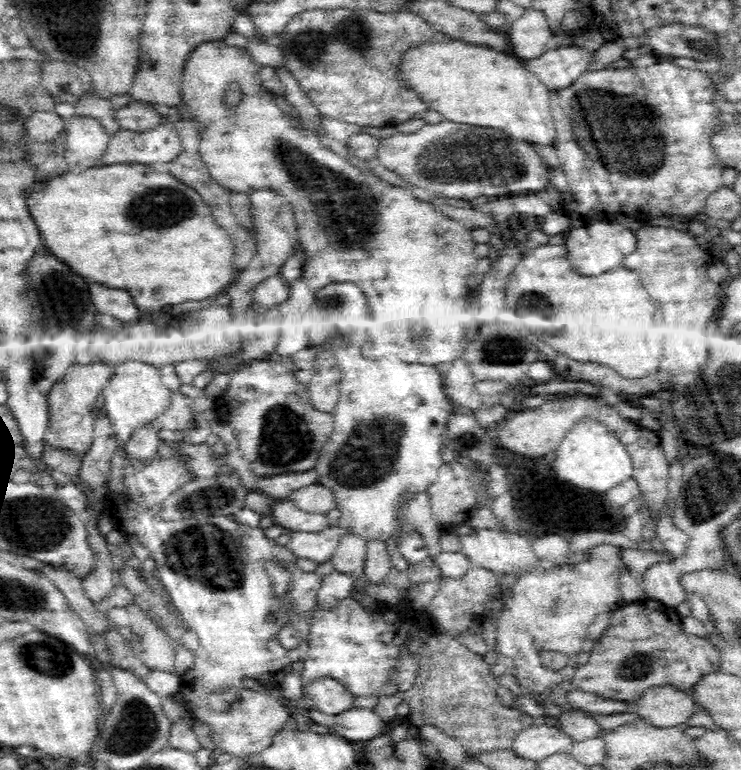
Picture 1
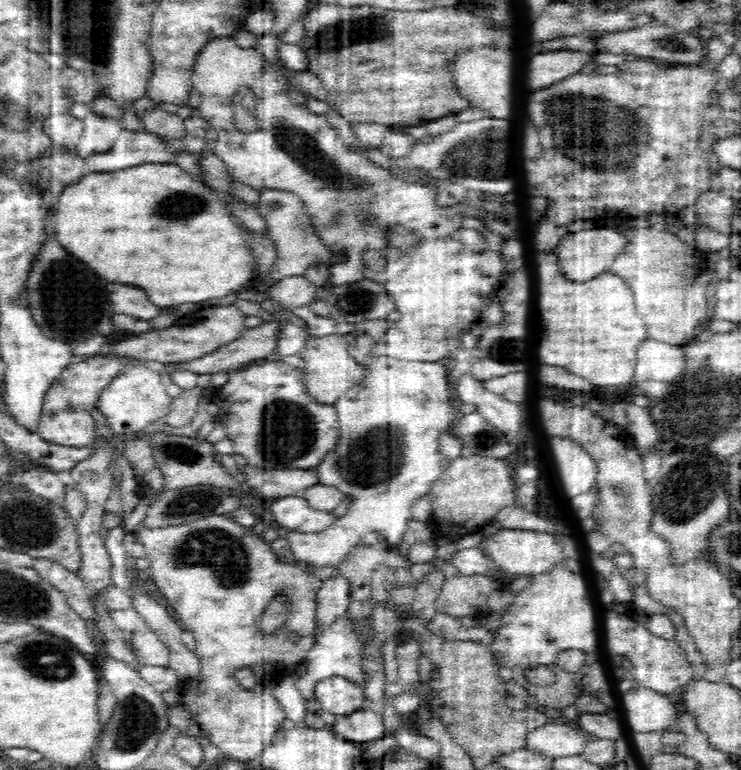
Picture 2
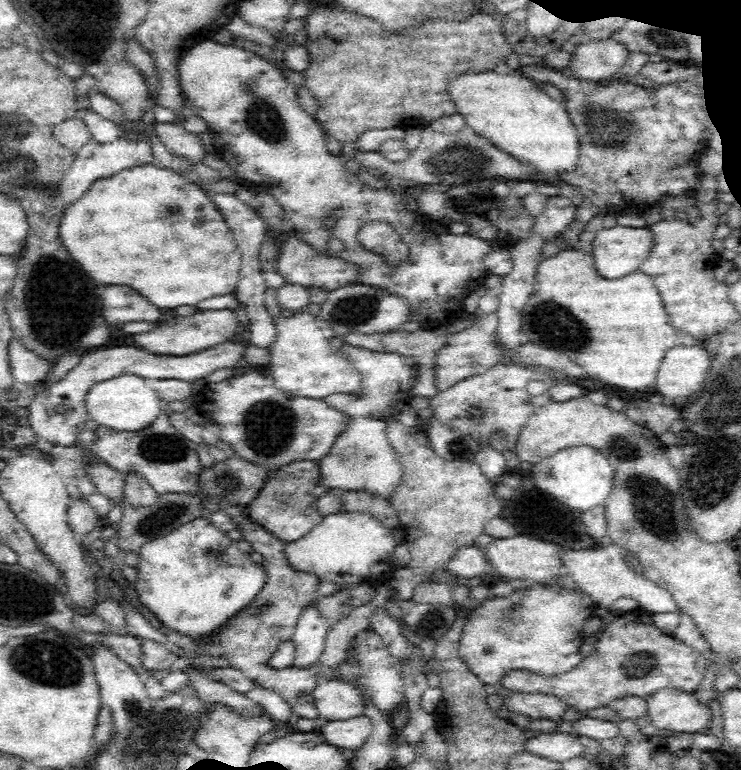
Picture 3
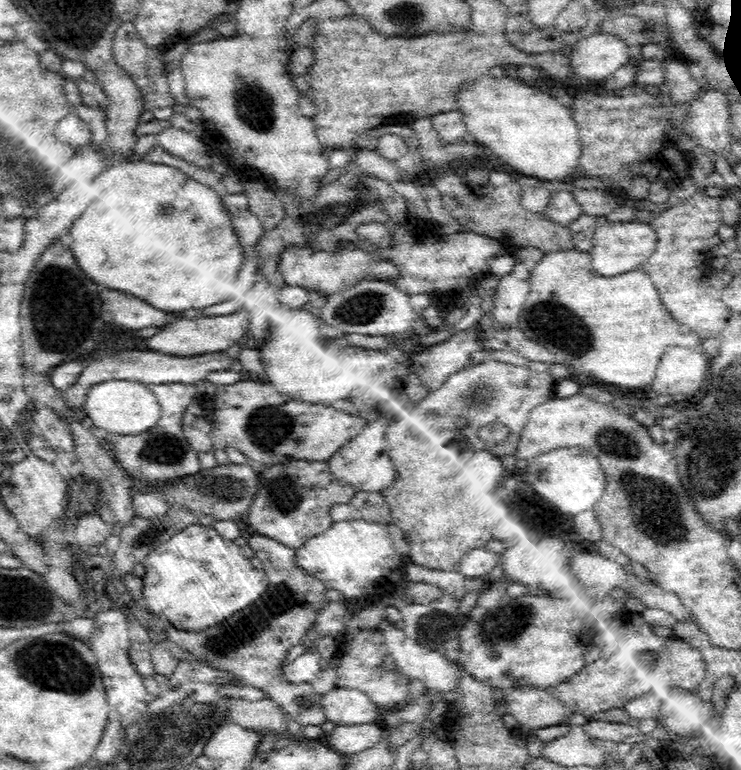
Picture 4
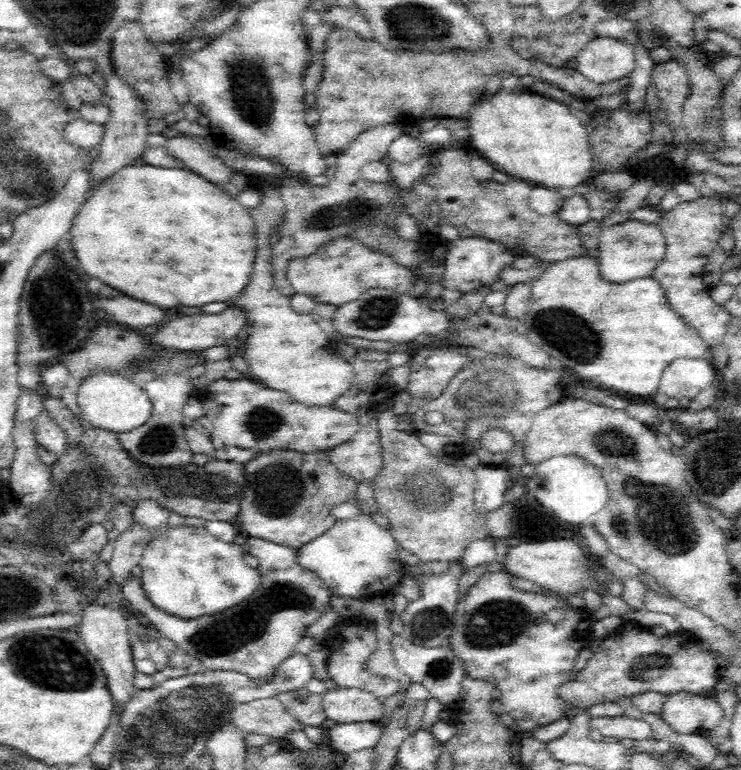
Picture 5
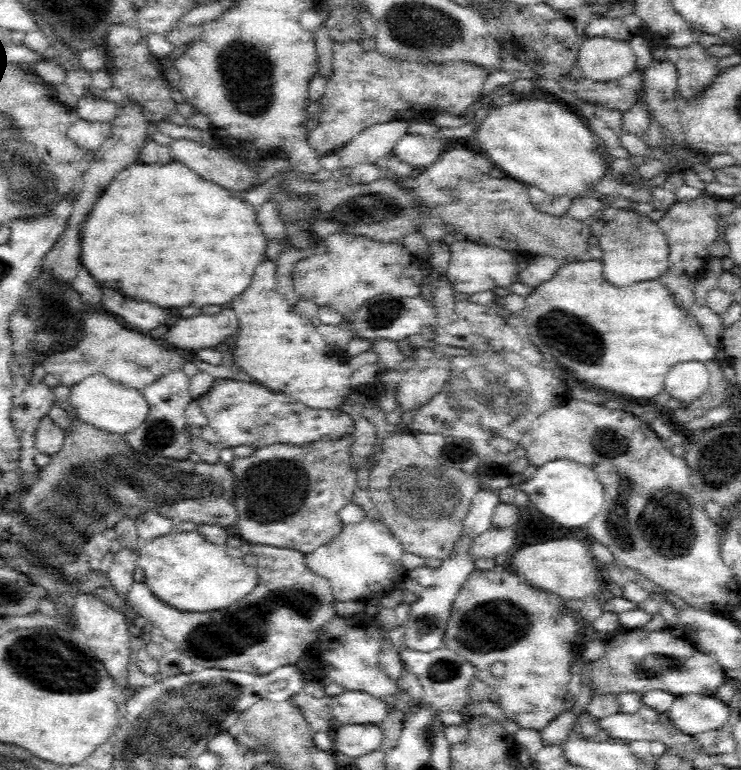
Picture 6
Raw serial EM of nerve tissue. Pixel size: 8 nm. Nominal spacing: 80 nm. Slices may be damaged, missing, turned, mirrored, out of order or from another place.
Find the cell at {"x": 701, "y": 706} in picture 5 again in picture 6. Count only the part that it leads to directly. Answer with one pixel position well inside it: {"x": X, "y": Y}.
{"x": 692, "y": 714}

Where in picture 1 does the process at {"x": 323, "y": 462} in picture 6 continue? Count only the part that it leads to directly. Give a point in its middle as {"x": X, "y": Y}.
{"x": 285, "y": 514}

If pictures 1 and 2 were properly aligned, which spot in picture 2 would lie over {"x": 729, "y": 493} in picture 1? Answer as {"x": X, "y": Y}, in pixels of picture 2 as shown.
{"x": 705, "y": 496}

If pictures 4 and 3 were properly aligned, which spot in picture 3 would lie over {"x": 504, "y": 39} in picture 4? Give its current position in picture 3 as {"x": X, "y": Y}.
{"x": 508, "y": 43}

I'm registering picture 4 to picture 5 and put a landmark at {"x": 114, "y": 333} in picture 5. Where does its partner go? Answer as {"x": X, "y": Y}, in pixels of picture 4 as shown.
{"x": 118, "y": 337}

